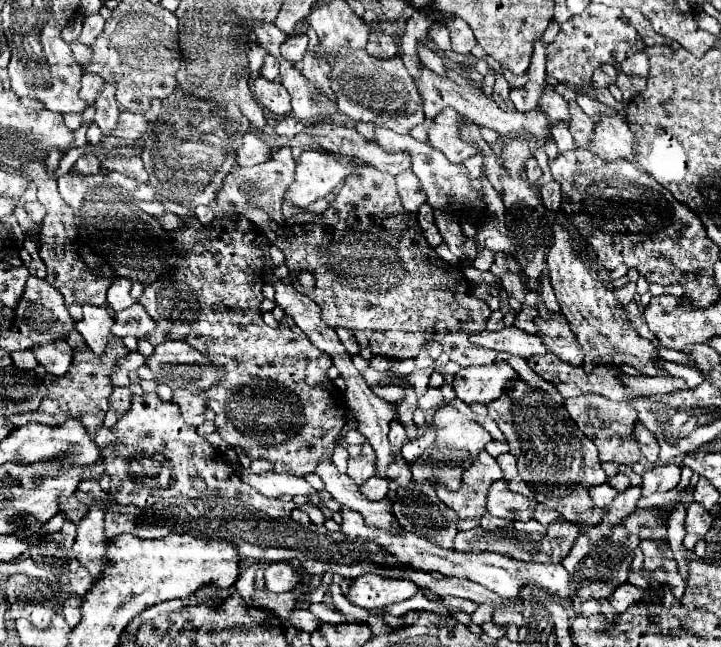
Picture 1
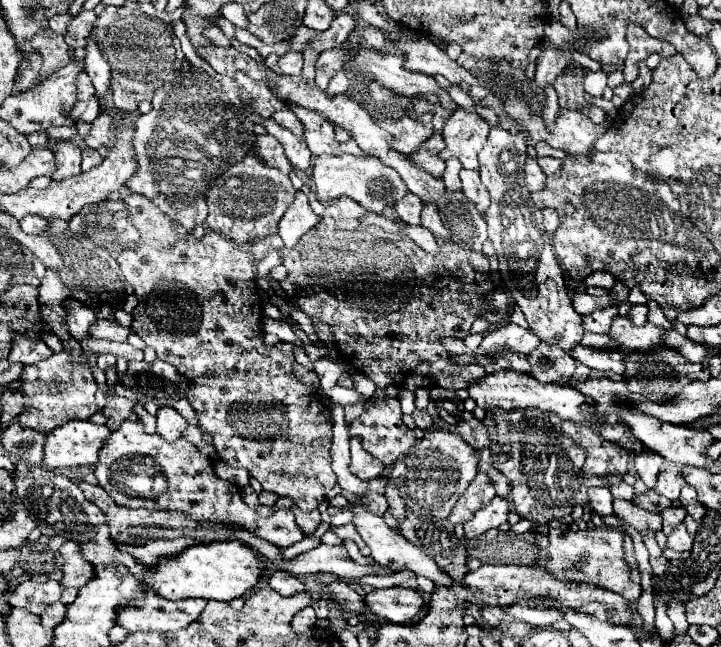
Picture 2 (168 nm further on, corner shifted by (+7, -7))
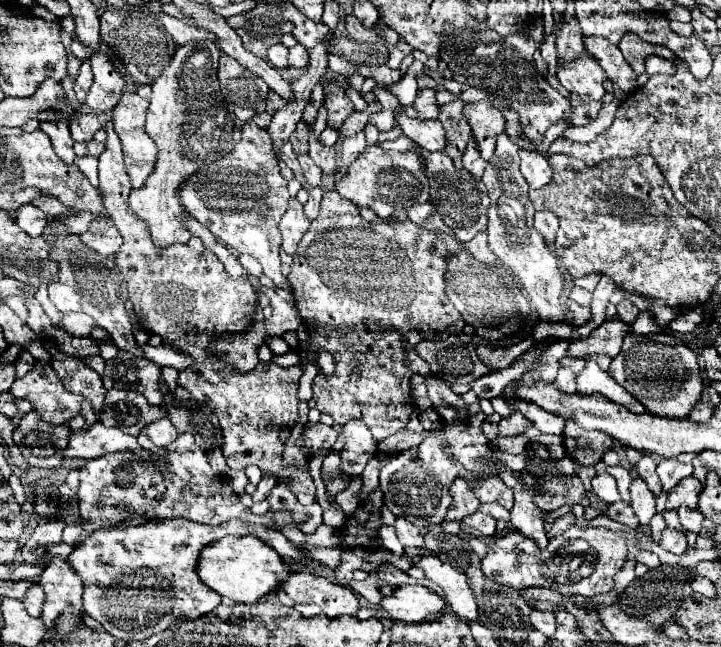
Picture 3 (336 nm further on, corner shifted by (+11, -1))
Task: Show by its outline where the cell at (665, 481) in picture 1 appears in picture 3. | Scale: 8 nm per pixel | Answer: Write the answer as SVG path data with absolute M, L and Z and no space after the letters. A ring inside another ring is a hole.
M660 459L660 463L658 463L658 477L662 481L664 493L668 493L684 477L692 475L692 471L694 471L692 465L680 463L678 459Z

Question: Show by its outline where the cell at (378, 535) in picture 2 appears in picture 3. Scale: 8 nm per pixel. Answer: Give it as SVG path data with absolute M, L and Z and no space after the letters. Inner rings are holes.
M422 555L422 559L412 563L412 567L422 569L426 579L432 579L442 587L442 591L448 597L452 611L456 615L460 615L460 619L464 619L464 621L476 621L478 619L474 593L470 591L464 573L456 571L448 563L442 563L434 555Z

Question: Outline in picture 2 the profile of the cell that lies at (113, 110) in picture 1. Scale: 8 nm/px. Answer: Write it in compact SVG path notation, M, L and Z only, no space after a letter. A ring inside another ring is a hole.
M90 37L86 43L86 73L90 75L94 87L96 87L96 97L102 101L102 109L106 109L106 99L108 99L108 87L110 87L110 65L102 59L98 43Z

